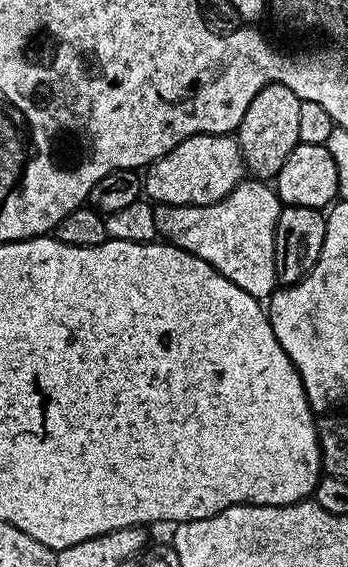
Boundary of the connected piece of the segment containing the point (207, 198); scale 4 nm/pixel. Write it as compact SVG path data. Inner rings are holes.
M195 134L145 169L142 188L145 197L159 205L205 206L224 199L245 174L240 144L233 135Z

